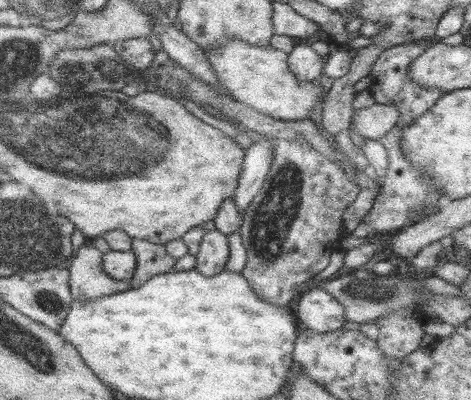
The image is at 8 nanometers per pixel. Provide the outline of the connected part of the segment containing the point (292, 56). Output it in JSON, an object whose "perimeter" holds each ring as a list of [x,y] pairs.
{"perimeter":[[[295,45],[288,55],[288,67],[297,80],[314,81],[323,72],[323,58],[306,45]]]}

